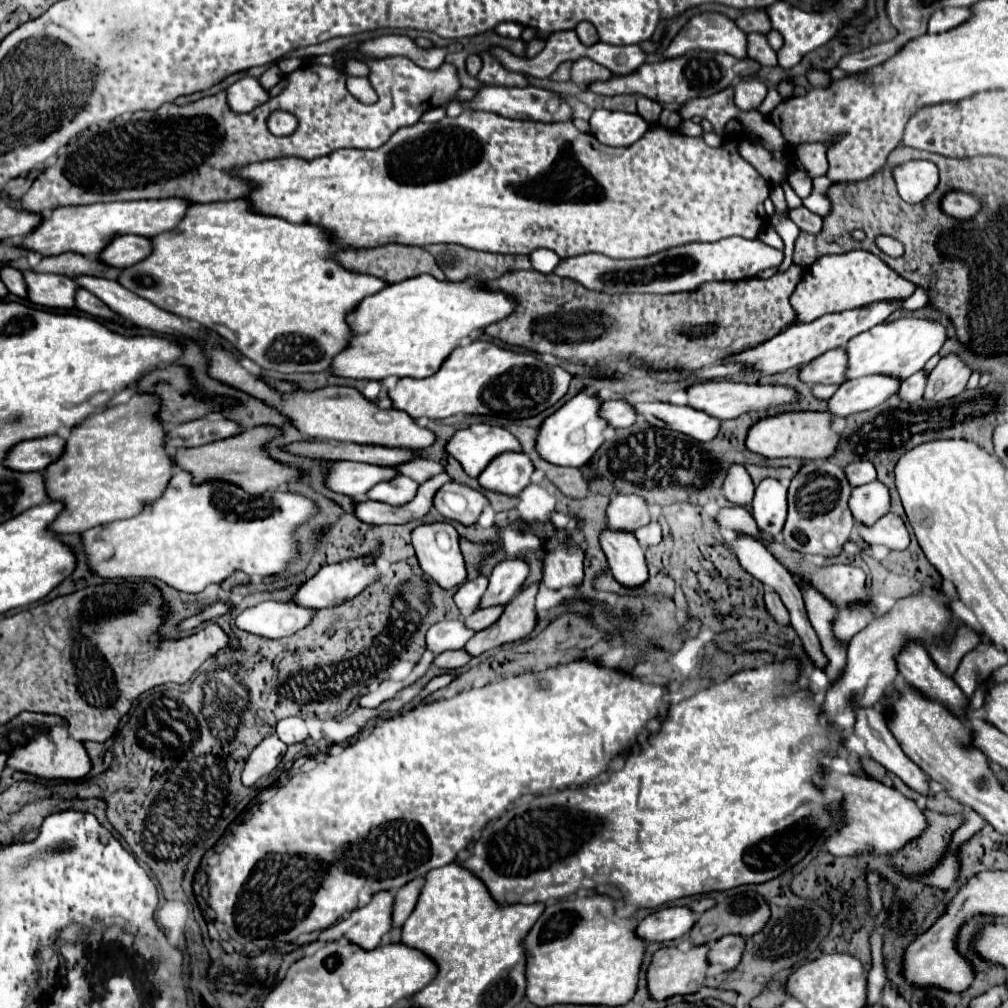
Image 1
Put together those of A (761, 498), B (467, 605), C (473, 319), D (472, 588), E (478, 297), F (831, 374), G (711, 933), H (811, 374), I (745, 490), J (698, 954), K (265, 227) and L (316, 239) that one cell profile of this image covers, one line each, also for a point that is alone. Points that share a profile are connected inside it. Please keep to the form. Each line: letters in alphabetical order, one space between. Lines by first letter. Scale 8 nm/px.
A
B D
C E
F H
G
I
J
K L

